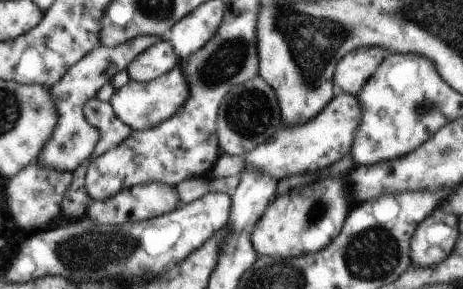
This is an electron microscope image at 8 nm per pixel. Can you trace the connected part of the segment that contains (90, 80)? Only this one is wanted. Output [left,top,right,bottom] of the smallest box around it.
[36,35,160,171]

